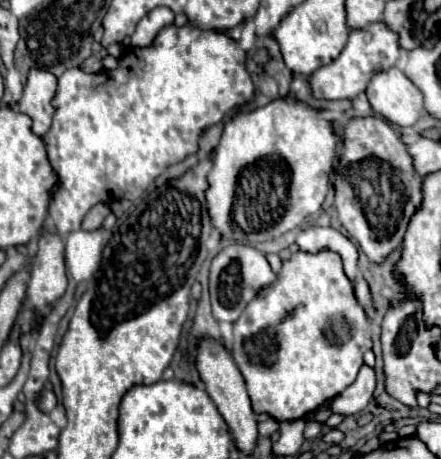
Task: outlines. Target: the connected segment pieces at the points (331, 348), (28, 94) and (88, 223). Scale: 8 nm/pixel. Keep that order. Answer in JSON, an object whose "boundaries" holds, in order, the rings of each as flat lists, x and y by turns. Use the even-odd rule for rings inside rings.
{"boundaries":[[[297,251,289,261,283,261,277,279,263,287,245,307,241,317,233,323,233,333,233,359,237,361,239,371,247,383,247,391,251,391,253,411,269,413,277,421,301,419,323,405,327,399,337,397,355,381,357,371,363,365,361,353,371,347,365,311,355,299,353,283,347,279,339,255,331,251,321,251,317,255],[337,321,343,323,341,329,333,327]],[[29,69,27,83,23,87,23,95,17,103,17,109,33,119,35,135,45,135,51,127,51,119,55,113,51,99,55,97,55,91,57,91,57,77,53,73,41,69]],[[97,203,97,205,93,205,93,207,89,209,89,213,85,215,81,227,101,227,101,223,103,223,103,219,107,217,109,211,111,211,111,209,109,209,107,203]]]}

